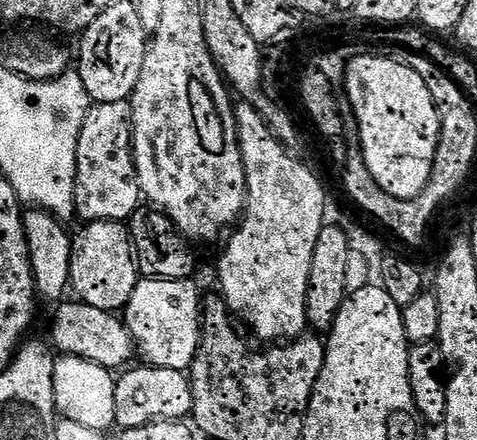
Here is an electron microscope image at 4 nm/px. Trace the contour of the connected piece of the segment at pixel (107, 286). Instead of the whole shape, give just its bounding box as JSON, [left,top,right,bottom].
[69,220,140,313]

